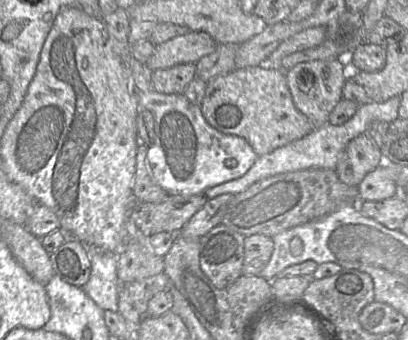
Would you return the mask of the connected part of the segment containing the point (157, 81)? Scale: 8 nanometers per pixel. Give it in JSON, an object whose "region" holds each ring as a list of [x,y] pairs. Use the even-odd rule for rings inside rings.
{"region":[[[185,63],[152,71],[152,84],[158,93],[181,94],[196,77],[195,64]]]}

